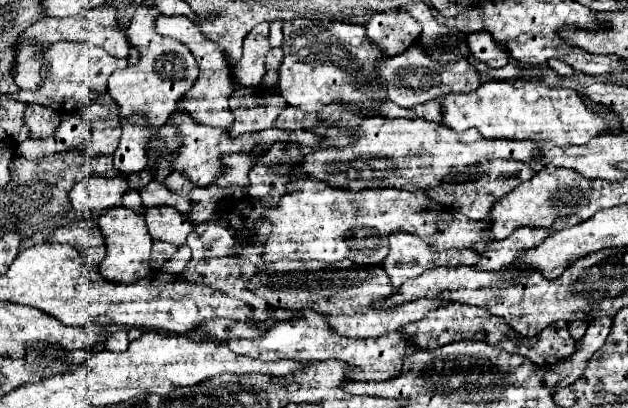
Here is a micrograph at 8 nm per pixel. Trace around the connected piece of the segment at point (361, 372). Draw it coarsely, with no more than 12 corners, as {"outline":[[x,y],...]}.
{"outline":[[301,310],[227,346],[257,360],[347,364],[347,380],[395,378],[413,350],[403,334],[343,338]]}

